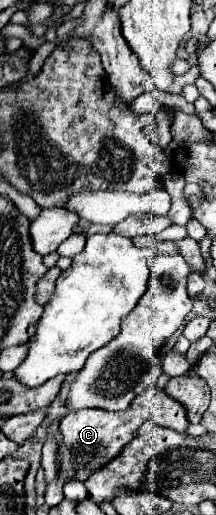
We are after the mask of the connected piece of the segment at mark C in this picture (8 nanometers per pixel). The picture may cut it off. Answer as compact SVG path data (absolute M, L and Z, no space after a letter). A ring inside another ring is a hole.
M153 385L139 397L131 401L131 405L125 411L107 411L107 409L77 409L71 411L63 421L61 421L61 465L59 469L63 471L63 477L75 477L79 481L85 481L91 471L101 469L105 463L109 463L119 451L135 437L139 431L139 425L143 421L155 419L159 425L169 427L173 431L185 433L189 427L187 421L187 409L179 405L171 395L165 393L165 389Z

